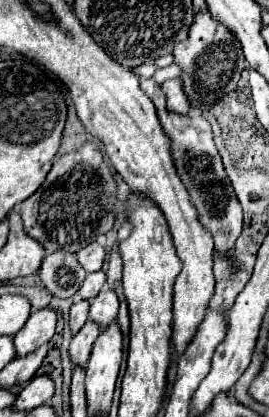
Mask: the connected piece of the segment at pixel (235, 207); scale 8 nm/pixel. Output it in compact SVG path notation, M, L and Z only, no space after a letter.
M143 80L141 82L143 92L153 100L159 120L167 132L167 136L171 136L173 140L173 158L175 158L175 168L179 172L179 178L183 180L183 184L187 186L193 204L199 212L199 218L203 220L203 226L211 230L213 240L215 240L215 248L219 252L227 252L227 248L231 248L231 244L235 244L241 226L243 226L243 214L239 208L239 202L235 200L235 192L231 188L231 182L227 180L227 174L223 170L221 164L221 156L215 148L213 142L213 134L211 134L211 126L207 124L207 128L203 126L203 118L189 118L189 116L179 116L175 112L167 110L165 104L165 94L161 90L161 84L157 84L155 80Z

